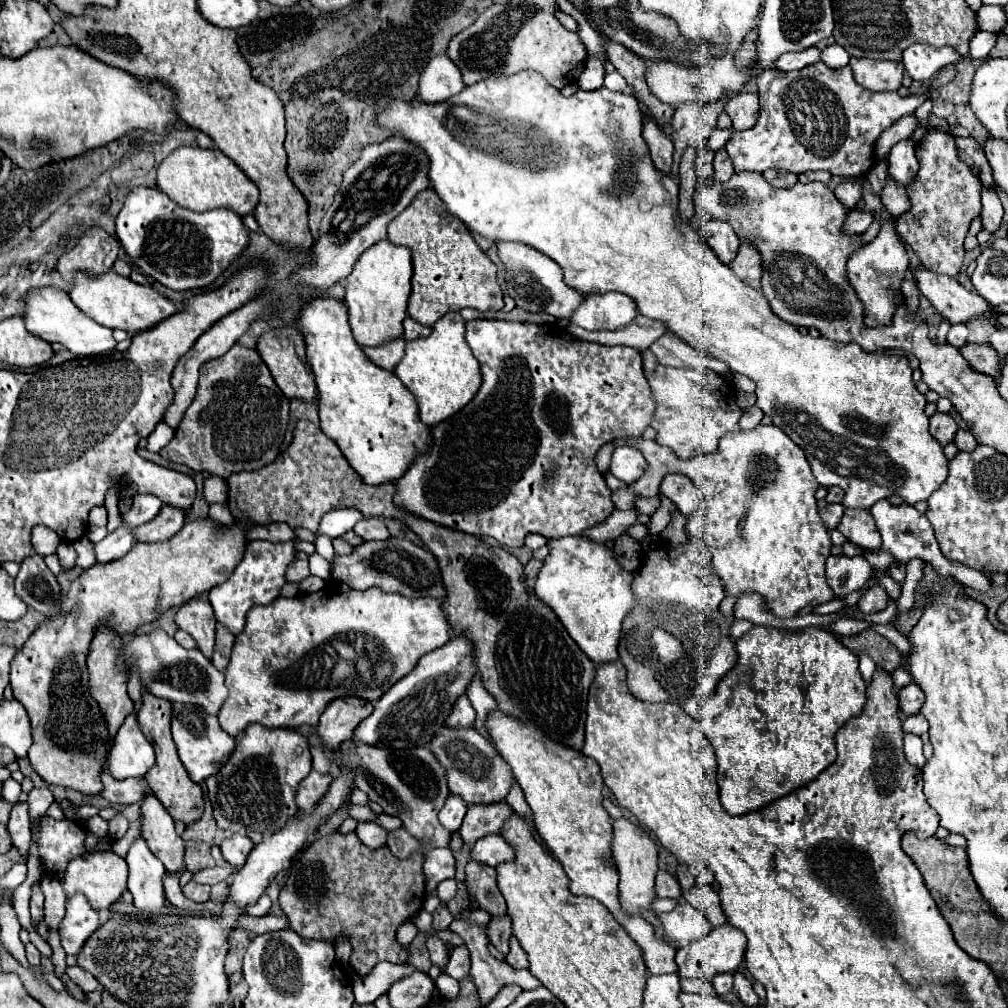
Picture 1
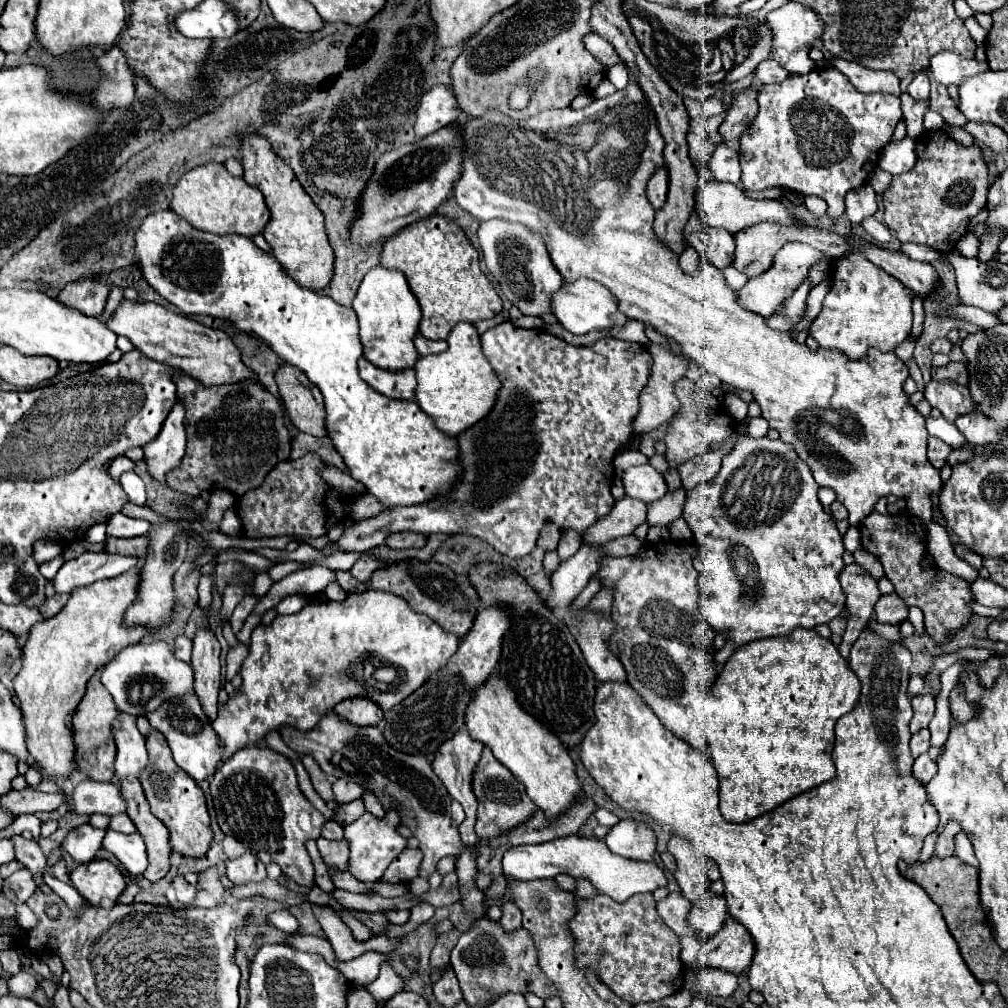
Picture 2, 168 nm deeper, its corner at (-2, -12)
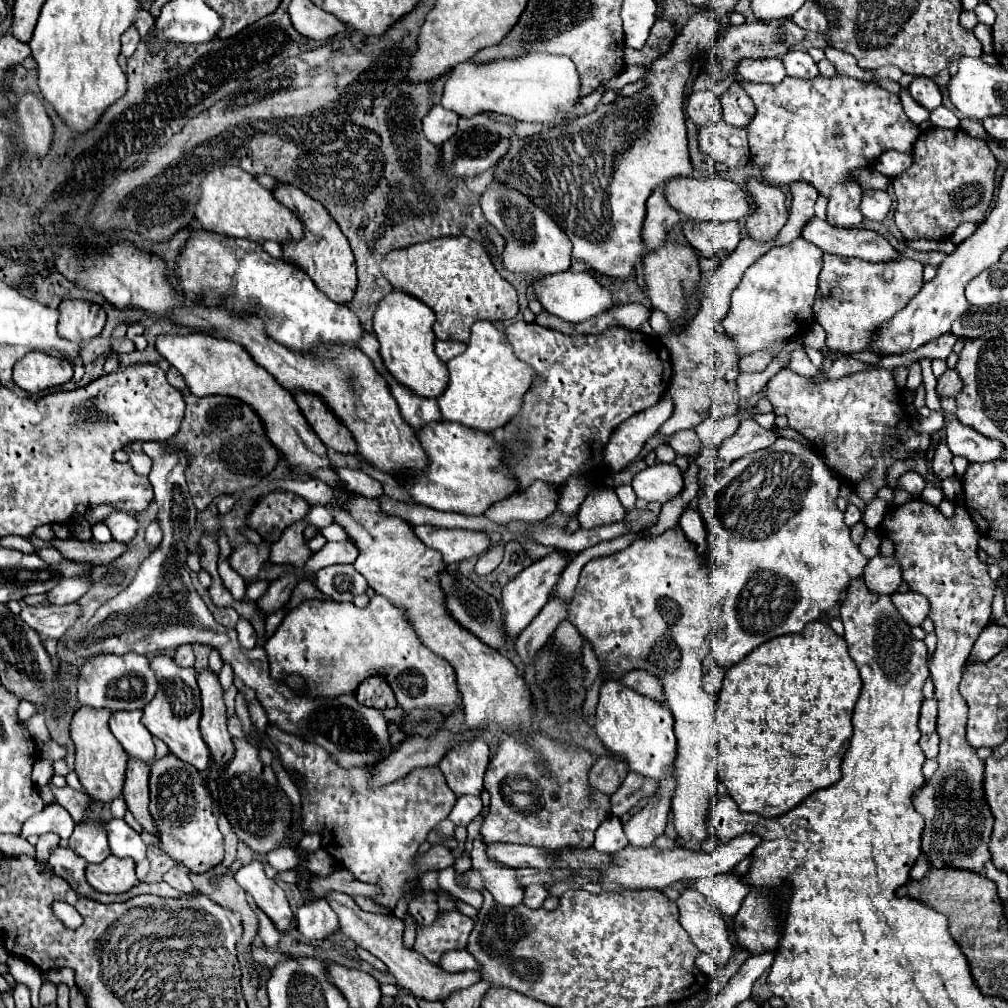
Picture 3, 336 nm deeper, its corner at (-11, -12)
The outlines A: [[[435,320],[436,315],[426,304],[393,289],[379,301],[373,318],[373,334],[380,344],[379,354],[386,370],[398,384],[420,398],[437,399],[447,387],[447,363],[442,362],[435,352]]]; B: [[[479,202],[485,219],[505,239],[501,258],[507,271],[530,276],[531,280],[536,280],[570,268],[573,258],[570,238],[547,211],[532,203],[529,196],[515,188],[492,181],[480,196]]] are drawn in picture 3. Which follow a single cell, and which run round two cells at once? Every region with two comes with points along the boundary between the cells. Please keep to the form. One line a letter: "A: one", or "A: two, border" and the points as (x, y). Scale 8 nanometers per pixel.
A: one
B: one

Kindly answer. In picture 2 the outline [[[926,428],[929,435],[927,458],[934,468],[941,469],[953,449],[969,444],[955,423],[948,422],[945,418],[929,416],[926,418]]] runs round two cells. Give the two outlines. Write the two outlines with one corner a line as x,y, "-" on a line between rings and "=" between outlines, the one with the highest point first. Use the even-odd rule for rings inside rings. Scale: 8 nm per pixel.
926,418
926,428
929,436
934,436
949,444
951,448
963,448
968,445
968,440
959,432
955,423
948,422
945,418
=
929,436
927,452
929,463
933,464
934,468
941,469
941,467
946,463
947,457
949,457
949,454
953,449
954,448
951,448
949,444
943,442
943,440
934,436

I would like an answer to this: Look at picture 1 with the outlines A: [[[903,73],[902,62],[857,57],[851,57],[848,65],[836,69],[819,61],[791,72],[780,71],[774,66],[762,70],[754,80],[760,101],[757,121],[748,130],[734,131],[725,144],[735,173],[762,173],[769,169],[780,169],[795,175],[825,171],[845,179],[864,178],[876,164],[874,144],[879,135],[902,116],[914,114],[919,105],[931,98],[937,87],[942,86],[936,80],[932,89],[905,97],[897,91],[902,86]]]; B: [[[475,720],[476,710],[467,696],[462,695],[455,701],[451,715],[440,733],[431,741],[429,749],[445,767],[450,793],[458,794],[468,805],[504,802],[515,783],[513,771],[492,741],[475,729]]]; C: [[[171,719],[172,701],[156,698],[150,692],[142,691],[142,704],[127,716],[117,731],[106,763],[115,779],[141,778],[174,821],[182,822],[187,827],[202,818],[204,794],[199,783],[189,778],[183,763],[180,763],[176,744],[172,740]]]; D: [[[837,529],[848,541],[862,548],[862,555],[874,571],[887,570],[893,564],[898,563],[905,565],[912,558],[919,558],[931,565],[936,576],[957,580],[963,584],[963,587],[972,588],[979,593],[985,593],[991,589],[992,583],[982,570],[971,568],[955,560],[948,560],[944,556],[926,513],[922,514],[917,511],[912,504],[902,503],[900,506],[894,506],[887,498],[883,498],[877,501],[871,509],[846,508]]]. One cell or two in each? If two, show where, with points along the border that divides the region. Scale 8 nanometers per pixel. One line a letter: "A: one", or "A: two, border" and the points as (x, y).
A: two, border (847, 65), (851, 68), (854, 79), (862, 87), (873, 90), (896, 91)
B: two, border (445, 725), (452, 728), (473, 727)
C: two, border (135, 712), (140, 731), (152, 746), (155, 759), (142, 778)
D: two, border (870, 509), (869, 511), (881, 538), (881, 547), (874, 550), (866, 549), (863, 552)

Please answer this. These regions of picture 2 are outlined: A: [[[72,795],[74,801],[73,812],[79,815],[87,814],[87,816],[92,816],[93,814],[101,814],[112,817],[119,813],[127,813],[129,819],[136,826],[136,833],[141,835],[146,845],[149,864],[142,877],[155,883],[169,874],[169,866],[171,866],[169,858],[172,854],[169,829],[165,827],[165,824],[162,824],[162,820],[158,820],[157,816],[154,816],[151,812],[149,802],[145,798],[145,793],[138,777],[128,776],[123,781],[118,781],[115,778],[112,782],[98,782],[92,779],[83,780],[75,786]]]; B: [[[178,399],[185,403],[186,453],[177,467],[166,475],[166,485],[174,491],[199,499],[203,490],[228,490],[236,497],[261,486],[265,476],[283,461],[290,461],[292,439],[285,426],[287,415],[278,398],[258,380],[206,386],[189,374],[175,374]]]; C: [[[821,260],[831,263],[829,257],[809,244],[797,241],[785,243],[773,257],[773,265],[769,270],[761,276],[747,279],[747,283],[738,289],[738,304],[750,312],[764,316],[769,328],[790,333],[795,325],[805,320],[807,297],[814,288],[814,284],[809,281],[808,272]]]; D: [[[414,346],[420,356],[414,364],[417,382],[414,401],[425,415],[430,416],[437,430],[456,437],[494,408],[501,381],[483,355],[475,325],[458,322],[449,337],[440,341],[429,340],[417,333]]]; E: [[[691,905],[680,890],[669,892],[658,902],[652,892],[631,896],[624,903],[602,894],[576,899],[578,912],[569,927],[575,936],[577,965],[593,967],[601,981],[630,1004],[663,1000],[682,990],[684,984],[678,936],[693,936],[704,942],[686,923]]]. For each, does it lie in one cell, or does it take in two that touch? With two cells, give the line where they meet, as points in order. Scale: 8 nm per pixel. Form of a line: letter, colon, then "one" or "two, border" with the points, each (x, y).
A: two, border (120, 781), (120, 793), (126, 803), (126, 812)
B: one
C: two, border (807, 277), (796, 286), (777, 310), (766, 318)
D: two, border (445, 340), (447, 346), (442, 351), (439, 353), (428, 353), (420, 357)
E: two, border (656, 902), (656, 912), (678, 935)

